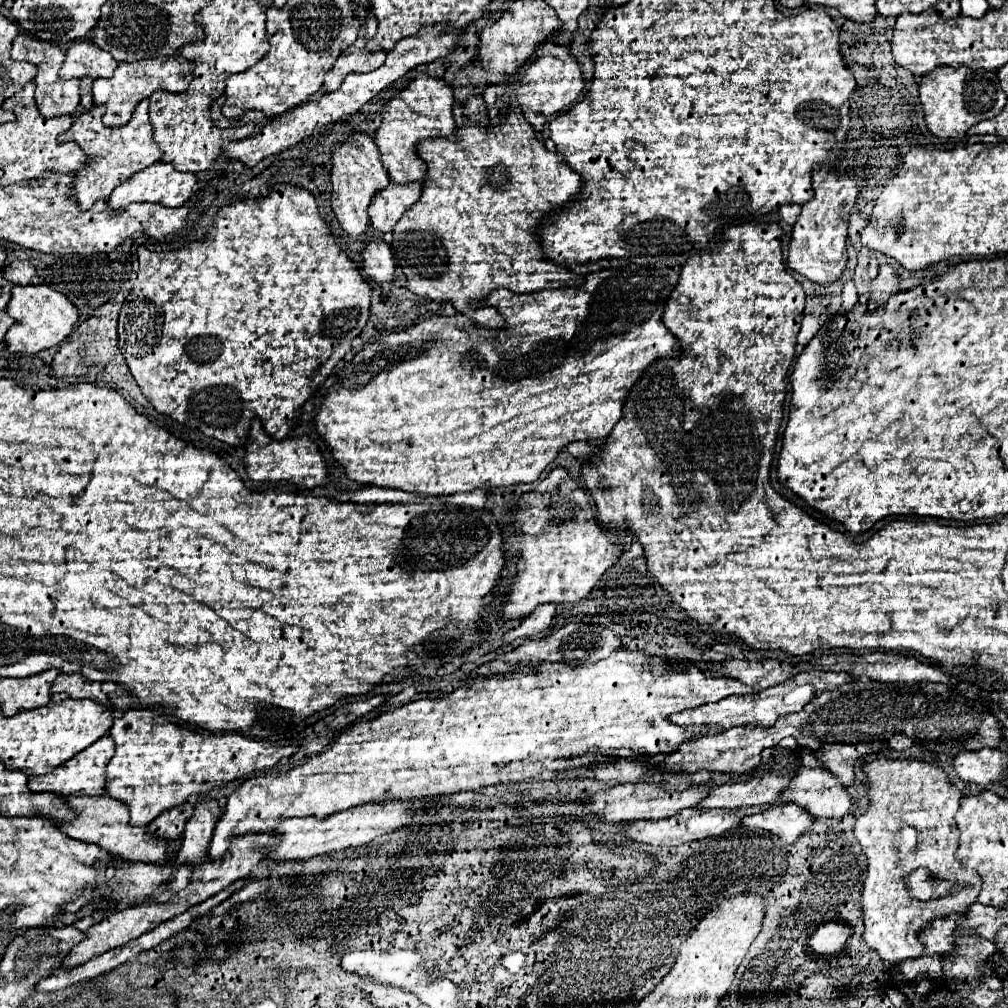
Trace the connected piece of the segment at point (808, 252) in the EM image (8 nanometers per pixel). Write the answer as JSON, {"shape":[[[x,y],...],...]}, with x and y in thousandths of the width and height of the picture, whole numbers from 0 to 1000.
{"shape":[[[817,164],[806,168],[806,186],[808,195],[804,201],[796,203],[792,219],[788,221],[782,265],[808,281],[829,279],[839,265],[839,227],[845,205],[851,195],[849,180],[843,174],[835,174]]]}

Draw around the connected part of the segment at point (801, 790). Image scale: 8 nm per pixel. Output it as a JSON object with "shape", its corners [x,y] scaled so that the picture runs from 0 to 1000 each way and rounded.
{"shape":[[[794,761],[794,767],[790,767],[774,791],[778,791],[780,797],[798,801],[808,811],[837,811],[847,803],[839,781],[815,761]]]}

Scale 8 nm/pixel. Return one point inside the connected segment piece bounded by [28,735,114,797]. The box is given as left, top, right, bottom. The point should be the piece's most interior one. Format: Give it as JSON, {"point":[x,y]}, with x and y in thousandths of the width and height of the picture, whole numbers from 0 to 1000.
{"point":[83,769]}

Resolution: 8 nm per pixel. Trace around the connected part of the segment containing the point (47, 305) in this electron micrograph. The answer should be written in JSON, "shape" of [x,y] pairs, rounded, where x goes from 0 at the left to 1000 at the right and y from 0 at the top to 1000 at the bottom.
{"shape":[[[14,283],[6,311],[16,316],[4,334],[6,348],[10,350],[38,350],[54,344],[71,330],[77,318],[77,307],[62,291],[50,287],[48,283]]]}

